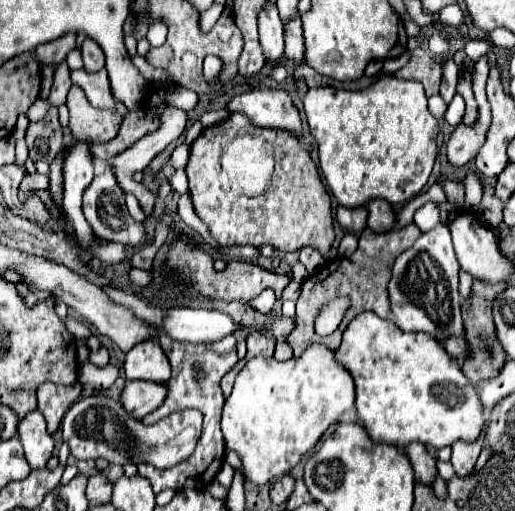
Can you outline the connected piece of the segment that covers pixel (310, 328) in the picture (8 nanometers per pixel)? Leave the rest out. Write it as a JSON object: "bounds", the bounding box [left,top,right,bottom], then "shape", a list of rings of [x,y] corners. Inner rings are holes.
{"bounds":[289,228,391,358],"shape":[[[365,228],[359,236],[359,248],[355,250],[355,254],[349,260],[331,260],[323,266],[321,272],[309,276],[303,282],[301,288],[301,296],[297,300],[297,328],[295,332],[289,336],[289,346],[293,348],[293,356],[299,358],[305,348],[309,344],[325,344],[329,350],[337,350],[341,344],[341,332],[345,330],[345,326],[359,314],[365,310],[373,310],[377,312],[381,318],[389,318],[391,306],[389,306],[389,292],[387,292],[387,284],[391,278],[391,260],[389,260],[389,238],[391,234],[375,234],[373,230]],[[341,284],[341,286],[339,286]],[[337,296],[347,296],[349,298],[349,308],[339,324],[339,328],[329,334],[329,336],[319,336],[315,332],[315,310],[321,310],[325,304],[329,304],[331,300],[335,300]]]}

